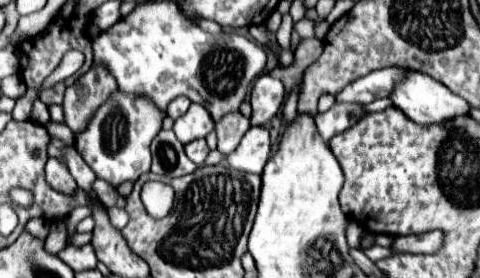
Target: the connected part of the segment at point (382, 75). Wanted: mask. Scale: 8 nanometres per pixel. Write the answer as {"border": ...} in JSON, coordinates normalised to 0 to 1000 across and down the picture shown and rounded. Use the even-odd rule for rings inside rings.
{"border":[[[804,241],[775,255],[771,270],[758,270],[754,284],[725,299],[708,335],[700,335],[700,371],[775,371],[779,356],[808,349],[817,299],[829,299],[833,270],[842,270],[850,248],[833,241]]]}

